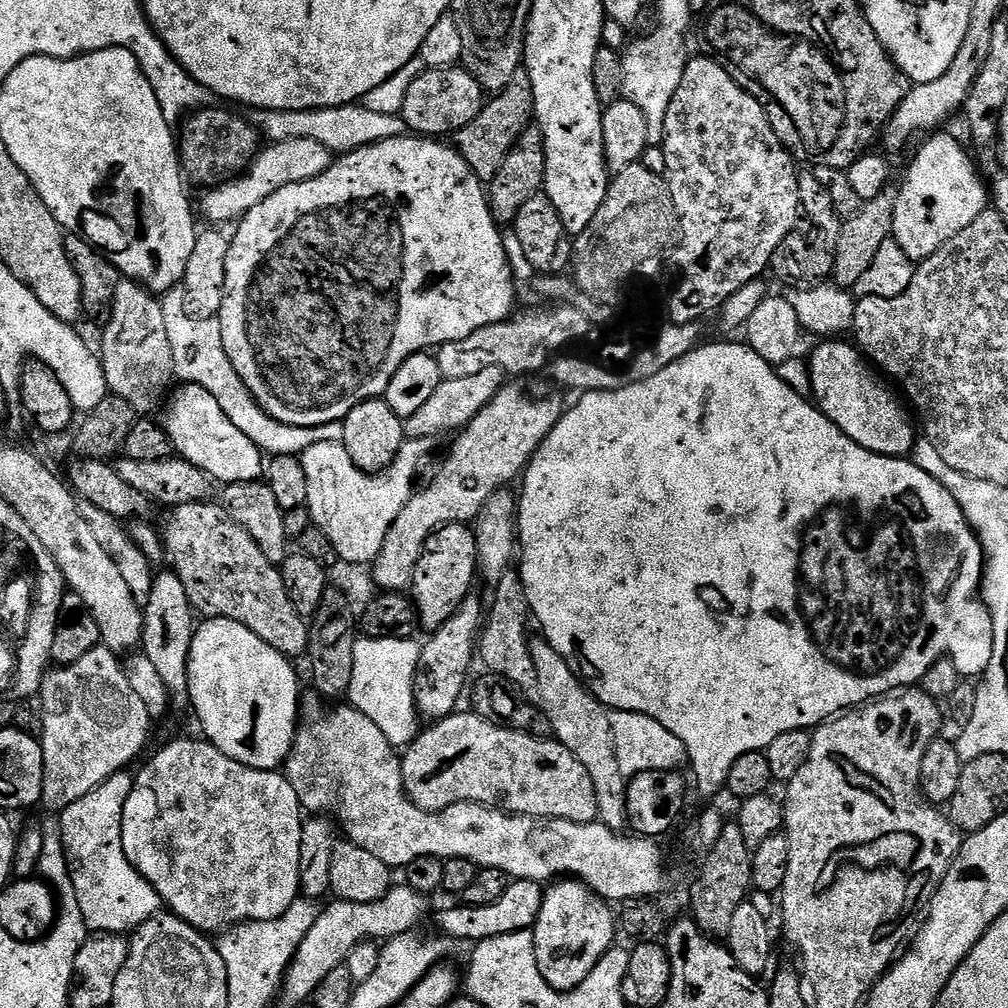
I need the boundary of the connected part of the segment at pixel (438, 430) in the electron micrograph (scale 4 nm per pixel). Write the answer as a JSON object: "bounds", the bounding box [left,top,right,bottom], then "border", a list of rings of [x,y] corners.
{"bounds":[404,366,506,440],"border":[[[486,366],[486,370],[470,374],[470,378],[441,379],[438,390],[430,394],[425,405],[404,420],[405,437],[410,440],[422,440],[428,437],[438,438],[443,432],[459,433],[499,394],[505,383],[506,373],[498,366]]]}

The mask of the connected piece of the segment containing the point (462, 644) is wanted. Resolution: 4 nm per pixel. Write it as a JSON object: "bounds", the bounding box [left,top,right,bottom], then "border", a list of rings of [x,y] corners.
{"bounds":[414,594,486,722],"border":[[[469,594],[462,602],[462,606],[458,606],[458,610],[453,614],[440,629],[431,633],[427,637],[428,641],[423,641],[420,649],[420,657],[418,658],[418,670],[414,678],[414,702],[416,703],[417,713],[425,721],[435,722],[437,720],[445,720],[446,717],[453,715],[457,711],[460,699],[465,699],[468,684],[468,671],[472,668],[472,660],[478,656],[478,637],[482,631],[482,625],[486,619],[486,604],[476,597],[476,594]]]}

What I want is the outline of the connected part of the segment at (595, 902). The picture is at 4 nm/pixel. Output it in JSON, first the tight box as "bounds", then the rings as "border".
{"bounds":[531,878,618,992],"border":[[[560,878],[544,888],[542,910],[538,910],[536,927],[531,929],[531,933],[536,943],[534,958],[538,962],[538,970],[555,992],[569,992],[586,982],[590,970],[594,970],[594,966],[598,966],[601,958],[617,943],[618,916],[612,908],[609,901],[603,900],[597,892],[592,892],[575,878]]]}

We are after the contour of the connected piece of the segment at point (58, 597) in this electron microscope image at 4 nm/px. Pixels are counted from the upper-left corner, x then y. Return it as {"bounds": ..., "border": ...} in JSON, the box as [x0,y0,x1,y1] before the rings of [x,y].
{"bounds":[6,504,66,702],"border":[[[9,504],[6,505],[6,514],[16,520],[16,534],[22,536],[30,544],[30,550],[34,550],[36,560],[40,560],[40,572],[42,572],[42,582],[38,582],[38,594],[32,598],[32,606],[30,606],[34,620],[32,620],[28,638],[26,638],[26,642],[20,648],[20,654],[18,654],[22,658],[22,668],[20,668],[20,676],[18,676],[18,684],[22,686],[20,702],[24,702],[39,693],[40,683],[44,680],[44,673],[49,671],[52,647],[54,646],[54,630],[60,620],[60,607],[66,595],[66,585],[63,574],[58,570],[58,566],[46,550],[46,546],[42,546],[42,542],[38,542],[37,536],[34,535],[34,530],[30,530],[30,526],[26,526],[26,522],[22,522],[22,514],[15,512]]]}

